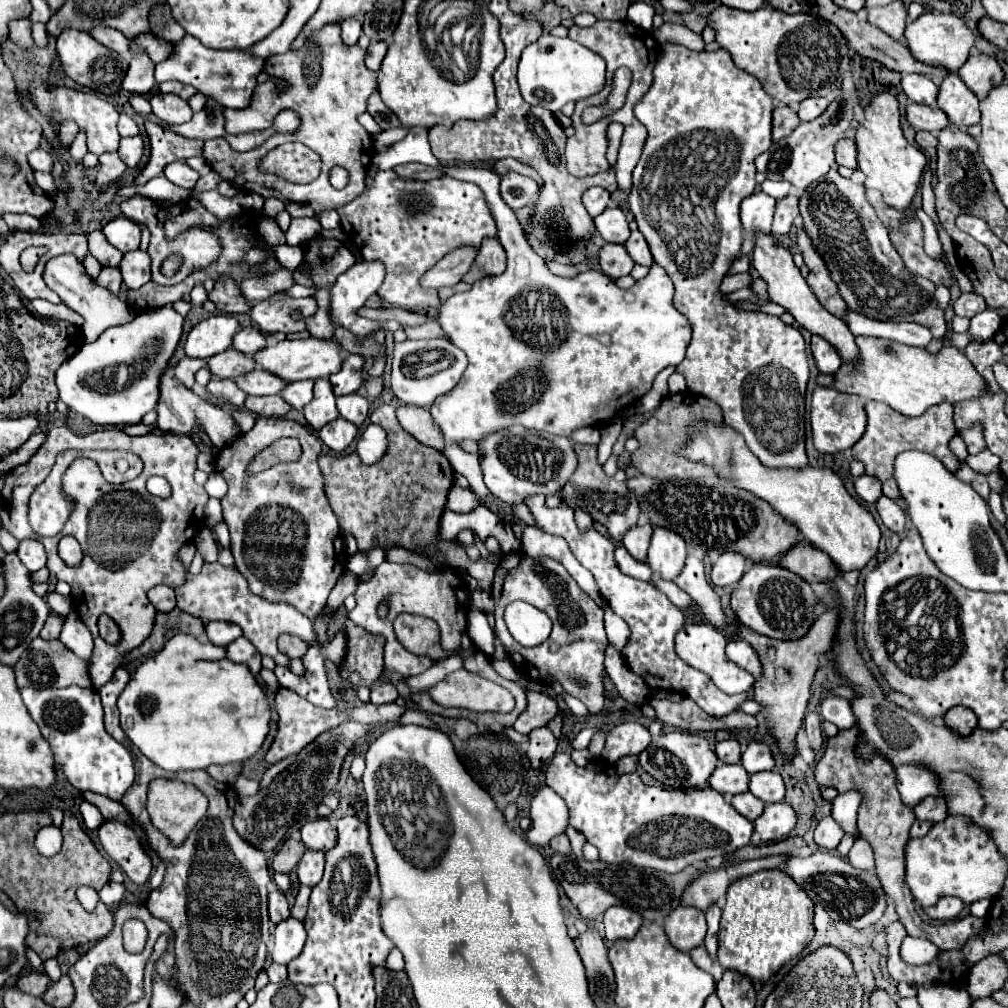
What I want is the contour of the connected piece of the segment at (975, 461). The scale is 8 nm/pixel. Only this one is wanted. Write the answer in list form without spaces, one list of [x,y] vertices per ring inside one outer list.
[[[983,451],[981,455],[969,455],[967,465],[971,465],[979,473],[989,473],[991,471],[991,451]]]

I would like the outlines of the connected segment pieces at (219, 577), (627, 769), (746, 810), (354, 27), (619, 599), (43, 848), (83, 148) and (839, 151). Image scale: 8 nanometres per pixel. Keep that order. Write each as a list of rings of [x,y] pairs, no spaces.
[[[203,563],[203,569],[197,575],[187,571],[185,583],[175,587],[177,607],[193,617],[201,617],[203,621],[229,621],[243,629],[245,637],[257,647],[261,655],[271,655],[277,665],[289,668],[289,657],[277,651],[277,637],[281,633],[297,635],[305,639],[309,645],[315,645],[315,631],[311,627],[311,619],[301,615],[289,603],[269,603],[267,599],[251,593],[247,579],[237,571],[237,567],[223,567],[221,563]]]
[[[621,757],[617,761],[617,771],[619,773],[633,773],[633,771],[637,771],[637,763],[639,763],[637,757]]]
[[[739,793],[731,799],[731,805],[743,815],[747,817],[749,821],[755,821],[761,813],[763,813],[763,807],[765,803],[761,803],[761,799],[757,799],[753,793]]]
[[[355,17],[345,19],[345,21],[341,23],[341,29],[343,29],[341,37],[343,37],[345,45],[355,45],[357,39],[361,37],[361,23],[359,23]]]
[[[531,495],[525,499],[525,505],[529,507],[537,527],[549,535],[563,537],[573,551],[575,559],[593,573],[599,591],[607,605],[631,627],[631,643],[623,649],[623,657],[627,667],[637,673],[649,689],[663,689],[663,691],[677,691],[681,695],[691,697],[705,713],[713,717],[723,717],[733,711],[737,711],[745,701],[747,695],[727,695],[715,687],[715,683],[701,671],[689,667],[683,663],[675,653],[673,637],[677,631],[685,625],[685,615],[679,607],[675,607],[661,591],[657,591],[651,583],[633,579],[629,575],[623,575],[613,559],[615,545],[595,529],[589,529],[587,533],[581,533],[573,521],[573,511],[569,507],[545,507],[545,495]]]
[[[52,824],[39,830],[36,835],[34,845],[41,855],[52,857],[60,851],[53,849],[60,848],[62,842],[63,838],[60,828]]]
[[[79,131],[79,135],[75,137],[75,141],[71,143],[71,159],[77,159],[77,161],[81,161],[83,157],[85,157],[85,153],[87,153],[87,145],[85,145],[85,131]]]
[[[843,139],[835,147],[837,165],[845,165],[849,169],[857,169],[857,147],[851,139]]]

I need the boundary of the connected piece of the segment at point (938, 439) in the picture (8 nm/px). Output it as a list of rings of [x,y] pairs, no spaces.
[[[869,401],[865,405],[865,409],[867,409],[867,431],[857,441],[857,445],[851,449],[853,459],[861,461],[865,465],[867,475],[875,475],[883,481],[883,495],[887,495],[889,499],[893,499],[893,501],[901,499],[901,493],[897,491],[897,481],[893,479],[893,463],[901,451],[917,449],[917,451],[937,457],[947,469],[959,467],[957,457],[949,449],[949,441],[957,433],[955,423],[953,423],[953,405],[949,405],[949,403],[933,405],[919,417],[905,417],[905,415],[893,411],[889,405],[877,403],[877,401]]]

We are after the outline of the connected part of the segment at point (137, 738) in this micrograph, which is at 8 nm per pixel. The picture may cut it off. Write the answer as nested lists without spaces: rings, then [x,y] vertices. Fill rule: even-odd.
[[[181,635],[167,641],[163,651],[145,659],[125,691],[117,701],[121,713],[121,727],[131,743],[155,765],[165,771],[187,771],[207,769],[209,765],[243,763],[253,757],[269,729],[271,729],[271,707],[265,687],[257,683],[257,677],[245,667],[245,663],[233,663],[229,659],[219,661],[193,661],[193,651],[181,647]]]

